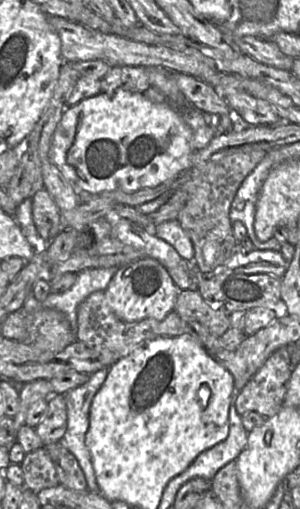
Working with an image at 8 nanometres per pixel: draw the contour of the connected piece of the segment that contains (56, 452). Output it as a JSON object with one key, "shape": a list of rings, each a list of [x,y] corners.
{"shape":[[[62,440],[43,447],[56,468],[59,484],[76,492],[88,490],[84,473],[77,459],[62,443]]]}

